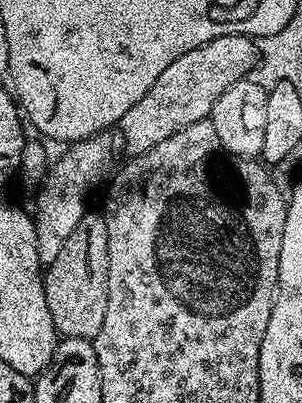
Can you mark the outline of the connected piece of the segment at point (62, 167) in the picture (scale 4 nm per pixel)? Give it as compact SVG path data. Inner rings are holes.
M97 135L69 144L64 157L49 168L48 176L44 178L43 185L35 194L37 197L34 220L36 222L38 259L44 257L44 267L54 263L54 259L58 257L58 251L62 251L66 239L84 218L86 212L84 200L87 199L88 192L104 176L106 176L105 178L109 176L108 164L112 161L112 145L106 138L107 136Z

